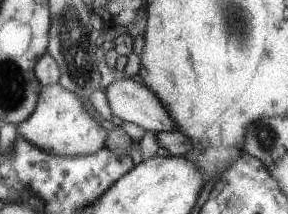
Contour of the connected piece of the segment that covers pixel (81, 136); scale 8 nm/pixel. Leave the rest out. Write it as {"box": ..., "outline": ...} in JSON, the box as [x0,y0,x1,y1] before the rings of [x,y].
{"box":[16,83,108,156],"outline":[[[57,83],[42,86],[33,111],[17,124],[16,133],[36,148],[56,156],[92,154],[105,146],[108,130],[89,116],[82,103],[73,92]]]}

